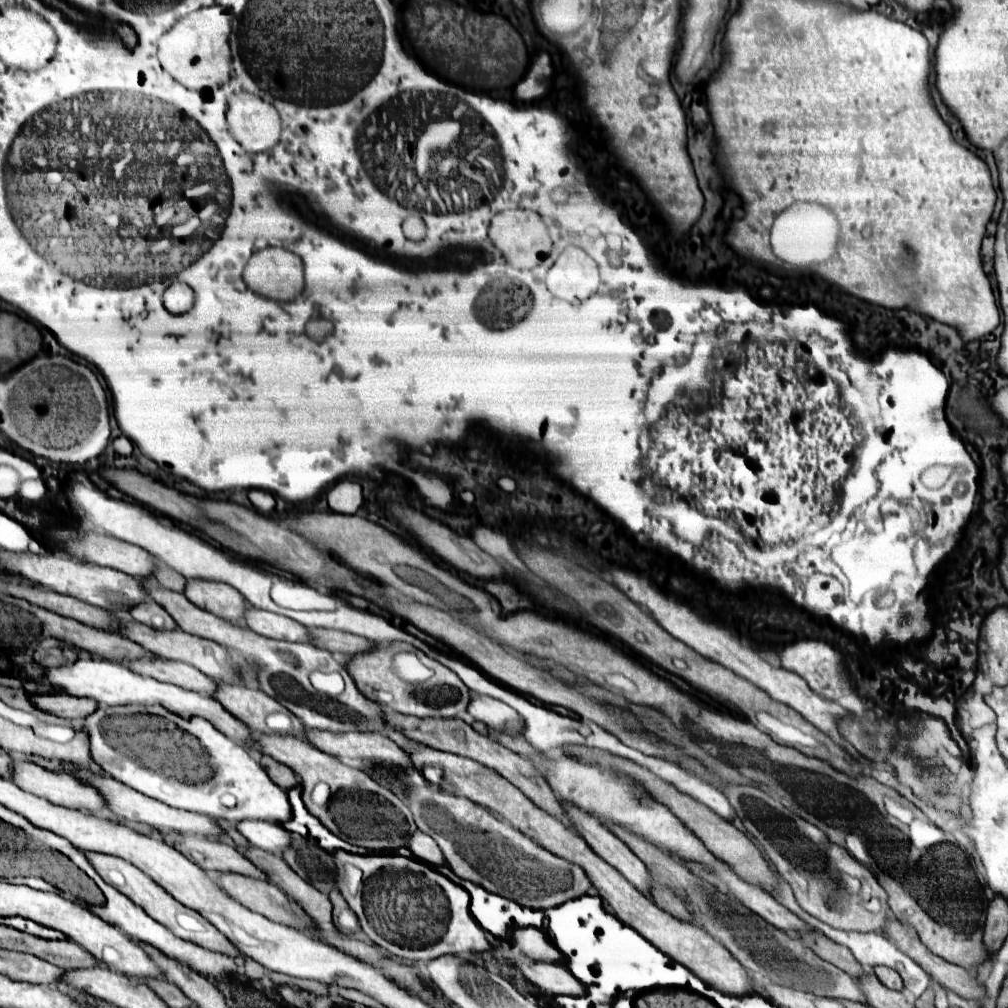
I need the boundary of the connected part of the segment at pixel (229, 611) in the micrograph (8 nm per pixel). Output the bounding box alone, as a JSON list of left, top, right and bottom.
[185,581,249,623]

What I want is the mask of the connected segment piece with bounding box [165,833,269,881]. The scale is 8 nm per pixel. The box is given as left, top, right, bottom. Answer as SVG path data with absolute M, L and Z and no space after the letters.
M181 833L167 835L165 841L205 871L221 871L221 873L229 871L229 873L239 873L239 875L251 877L251 879L269 881L265 871L255 867L245 855L241 855L231 845L219 843L219 841L209 841L209 839L203 839L197 835L181 835Z

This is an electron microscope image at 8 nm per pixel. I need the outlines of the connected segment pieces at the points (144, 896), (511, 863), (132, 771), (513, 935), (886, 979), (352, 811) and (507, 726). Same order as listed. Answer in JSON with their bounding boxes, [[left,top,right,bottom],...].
[[85,851,243,959],[403,783,597,909],[85,705,293,825],[509,927,565,965],[873,967,903,991],[257,735,411,851],[469,693,523,735]]

